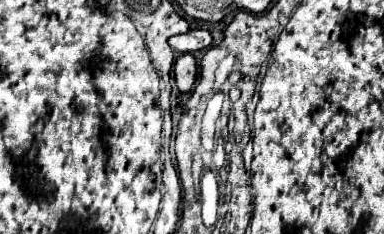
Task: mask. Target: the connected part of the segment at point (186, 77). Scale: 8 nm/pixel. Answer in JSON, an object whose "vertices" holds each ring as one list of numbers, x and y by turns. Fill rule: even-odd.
{"vertices":[[191,53,181,55,175,61,173,73,175,73,175,81,177,81,179,91,181,93,189,93,193,89,193,85,195,85,195,79,197,79,197,63,195,63,195,57]]}

